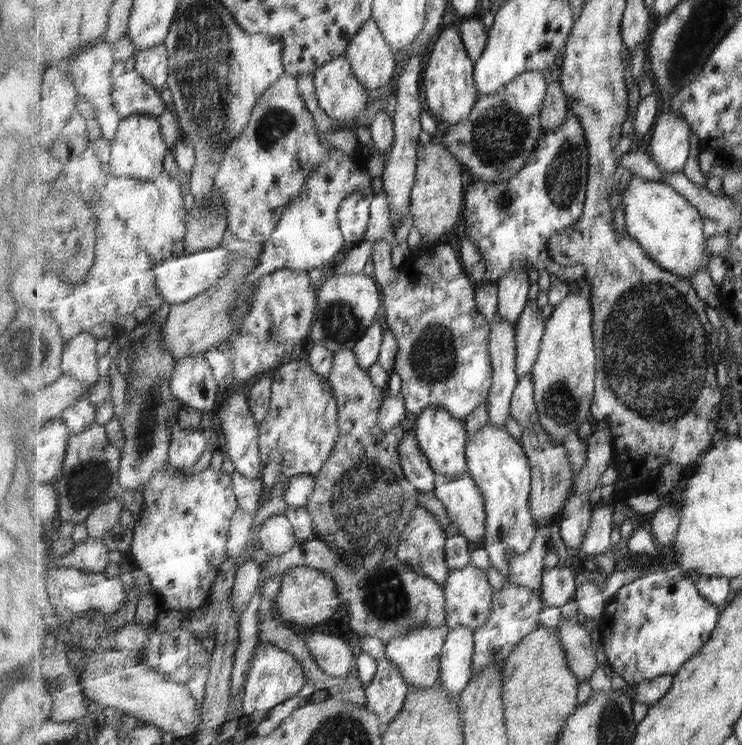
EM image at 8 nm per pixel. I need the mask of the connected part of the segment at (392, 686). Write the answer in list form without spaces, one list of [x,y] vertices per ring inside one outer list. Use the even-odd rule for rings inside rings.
[[[387,656],[377,660],[377,673],[366,690],[366,704],[369,710],[375,712],[383,729],[395,721],[401,711],[409,691],[407,679],[393,665]]]

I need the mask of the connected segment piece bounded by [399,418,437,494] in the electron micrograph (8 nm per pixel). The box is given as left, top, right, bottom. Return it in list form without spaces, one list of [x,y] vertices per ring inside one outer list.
[[[412,418],[406,420],[403,440],[399,445],[399,454],[404,467],[404,473],[417,487],[419,493],[431,494],[436,490],[436,472],[428,461],[427,455],[421,451],[414,431]]]

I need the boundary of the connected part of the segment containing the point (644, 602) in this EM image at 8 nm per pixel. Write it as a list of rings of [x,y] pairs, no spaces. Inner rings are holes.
[[[677,565],[662,573],[655,573],[651,566],[643,577],[623,585],[615,593],[606,606],[603,618],[596,624],[611,670],[621,676],[628,685],[637,685],[664,675],[678,675],[679,670],[707,645],[716,629],[720,611],[720,607],[709,602],[708,598],[700,593],[696,581],[683,575],[681,566]]]

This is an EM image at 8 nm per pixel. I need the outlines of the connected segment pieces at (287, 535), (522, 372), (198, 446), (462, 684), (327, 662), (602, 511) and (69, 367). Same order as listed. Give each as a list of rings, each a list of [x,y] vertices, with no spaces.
[[[285,514],[269,517],[262,523],[258,538],[261,542],[261,548],[266,552],[268,558],[287,554],[300,543],[292,522]]]
[[[529,301],[521,319],[516,322],[517,376],[521,379],[532,372],[537,362],[546,320],[536,301]]]
[[[177,429],[172,432],[168,464],[179,470],[191,470],[207,452],[210,436],[201,429],[187,431]]]
[[[460,626],[450,631],[442,653],[440,680],[449,697],[459,697],[472,682],[474,631]]]
[[[325,632],[307,634],[305,644],[319,667],[334,678],[348,678],[355,673],[355,659],[349,640]]]
[[[610,501],[610,505],[601,504],[594,509],[592,521],[585,535],[582,550],[587,554],[603,554],[610,550],[611,532],[613,532],[613,505],[615,501]]]
[[[81,332],[69,339],[62,353],[60,373],[74,376],[82,384],[94,385],[99,380],[99,356],[93,334]]]

